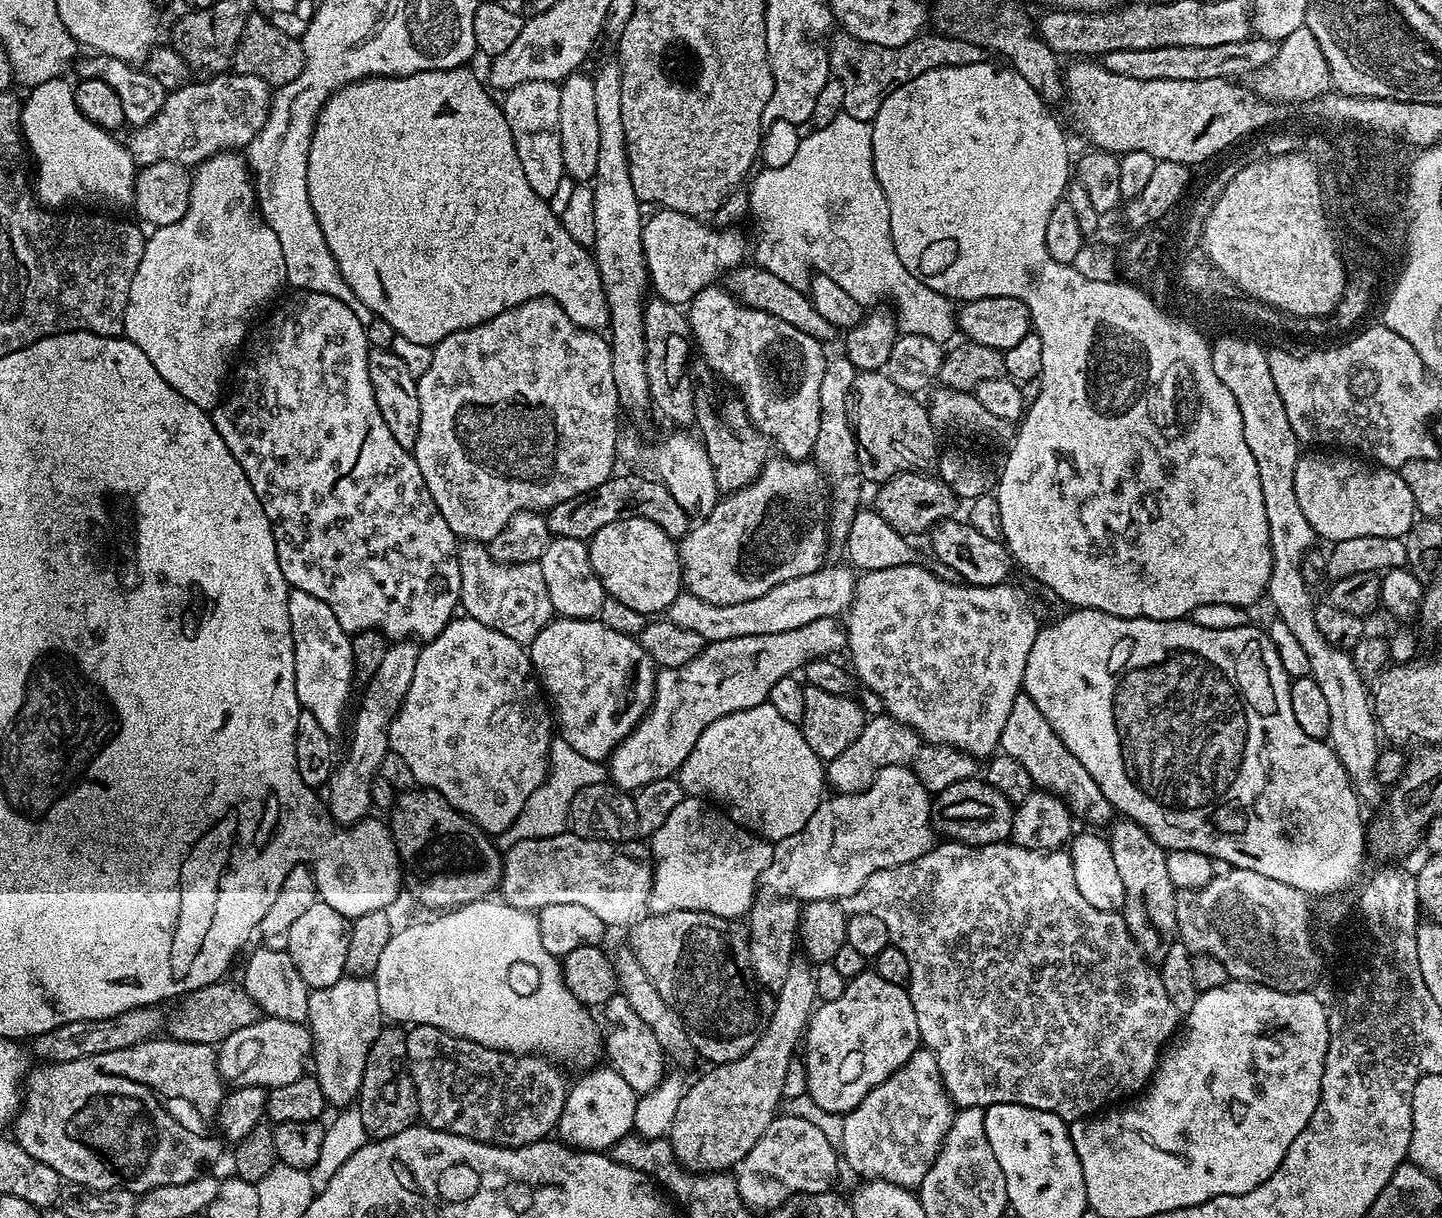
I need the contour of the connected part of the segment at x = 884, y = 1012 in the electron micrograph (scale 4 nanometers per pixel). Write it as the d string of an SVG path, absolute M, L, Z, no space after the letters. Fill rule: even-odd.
M865 970L847 981L842 996L833 1001L821 1003L808 1021L806 1035L802 1040L802 1061L808 1079L808 1097L822 1110L847 1114L853 1112L886 1078L906 1063L922 1041L918 1030L918 1014L914 1014L914 1002L908 997L905 985L886 982L875 970Z

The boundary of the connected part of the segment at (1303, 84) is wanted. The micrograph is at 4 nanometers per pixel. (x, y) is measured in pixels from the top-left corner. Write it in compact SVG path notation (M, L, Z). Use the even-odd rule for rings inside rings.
M1304 25L1286 36L1269 60L1259 65L1253 74L1251 91L1269 103L1287 104L1286 102L1298 101L1298 104L1305 104L1332 88L1332 75L1326 65L1325 55L1314 34Z

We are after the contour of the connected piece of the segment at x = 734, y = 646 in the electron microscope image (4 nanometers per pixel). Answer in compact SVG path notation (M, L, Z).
M835 616L814 618L814 622L806 622L806 626L798 626L798 630L782 630L782 634L754 634L746 638L730 638L729 640L713 640L705 643L704 648L686 666L662 668L656 673L656 693L648 712L640 725L618 744L610 757L610 780L625 792L635 793L637 788L646 786L655 780L667 780L679 773L686 762L690 750L694 750L694 742L718 718L726 714L734 714L738 710L753 708L765 703L780 678L799 673L805 664L816 657L831 657L832 652L842 648L842 624Z

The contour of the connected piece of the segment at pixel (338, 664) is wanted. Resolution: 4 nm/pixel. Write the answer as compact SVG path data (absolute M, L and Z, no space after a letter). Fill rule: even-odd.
M292 588L289 591L288 613L294 638L294 682L300 707L318 718L322 730L326 730L328 736L339 737L340 727L346 724L344 707L348 704L354 677L352 636L344 632L342 626L338 626L330 606L326 606L322 598L306 594L306 590Z

